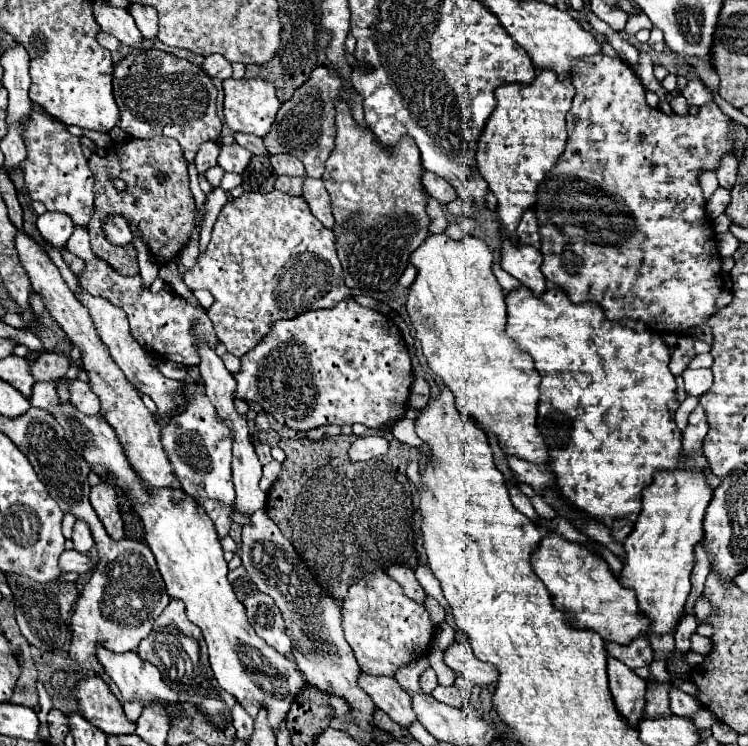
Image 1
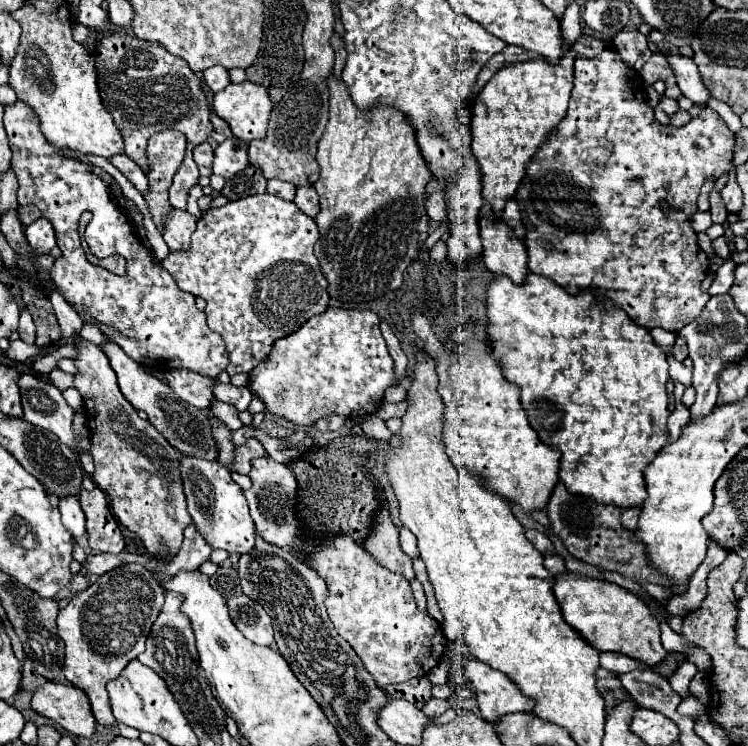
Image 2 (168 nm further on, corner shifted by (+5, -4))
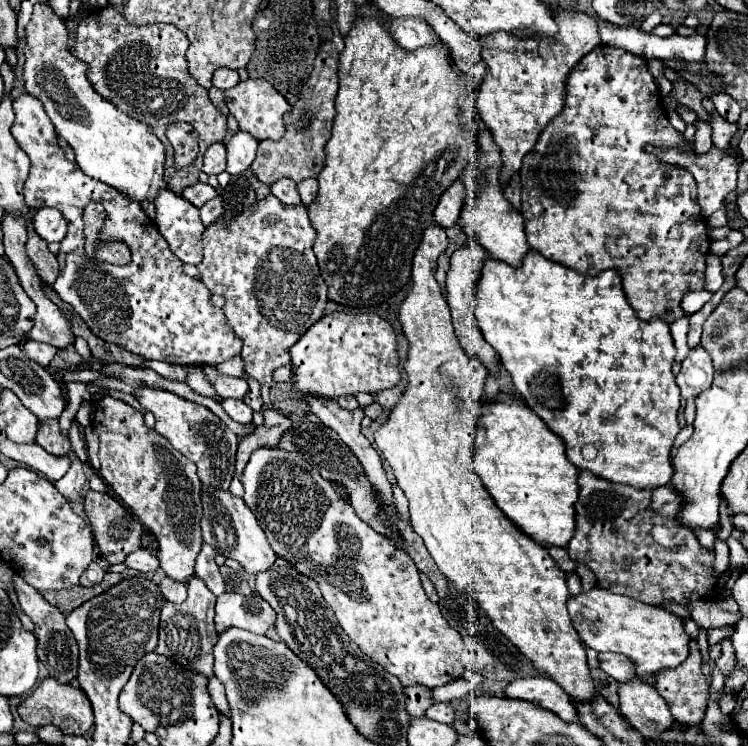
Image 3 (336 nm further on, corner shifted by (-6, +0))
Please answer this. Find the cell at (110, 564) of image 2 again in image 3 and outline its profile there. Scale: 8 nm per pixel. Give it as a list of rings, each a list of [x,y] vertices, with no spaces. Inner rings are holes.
[[[138,549],[138,551],[134,551],[132,555],[128,555],[126,557],[126,567],[128,569],[134,569],[134,571],[144,571],[144,573],[148,573],[148,571],[154,571],[154,569],[158,569],[158,557],[154,557],[152,553],[148,553],[148,551],[144,551],[144,549]]]

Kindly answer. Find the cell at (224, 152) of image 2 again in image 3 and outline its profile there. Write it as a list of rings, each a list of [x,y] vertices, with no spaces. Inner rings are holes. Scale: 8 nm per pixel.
[[[244,131],[234,133],[234,137],[226,143],[226,151],[228,151],[226,171],[230,175],[238,175],[238,173],[246,171],[256,157],[256,147],[258,147],[258,141],[254,137],[250,137],[248,133],[244,133]]]

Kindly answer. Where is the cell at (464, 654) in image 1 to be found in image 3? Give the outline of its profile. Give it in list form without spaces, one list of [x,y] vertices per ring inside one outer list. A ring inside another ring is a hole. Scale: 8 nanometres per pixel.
[[[520,677],[514,679],[506,685],[504,689],[504,697],[508,699],[522,699],[522,701],[530,701],[538,707],[544,707],[552,713],[556,713],[560,719],[564,721],[576,721],[576,707],[574,703],[568,699],[568,695],[564,693],[564,689],[554,683],[548,677]]]

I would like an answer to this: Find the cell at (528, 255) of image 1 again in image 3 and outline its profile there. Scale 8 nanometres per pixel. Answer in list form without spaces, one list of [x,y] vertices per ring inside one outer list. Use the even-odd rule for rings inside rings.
[[[482,123],[480,127],[480,145],[482,145],[482,155],[476,159],[476,163],[470,163],[466,169],[464,169],[464,179],[466,179],[466,187],[468,187],[468,193],[474,195],[472,201],[468,201],[462,209],[462,223],[464,223],[464,229],[466,233],[476,241],[480,243],[490,255],[492,259],[498,259],[498,261],[504,261],[512,267],[522,267],[522,259],[524,255],[530,251],[530,245],[526,241],[526,231],[524,231],[524,217],[520,211],[516,211],[504,197],[502,193],[502,187],[498,183],[498,175],[500,175],[500,151],[492,139],[492,133],[490,129]],[[486,171],[486,179],[488,179],[488,187],[482,191],[482,193],[476,193],[476,183],[478,183],[478,177],[480,173]]]

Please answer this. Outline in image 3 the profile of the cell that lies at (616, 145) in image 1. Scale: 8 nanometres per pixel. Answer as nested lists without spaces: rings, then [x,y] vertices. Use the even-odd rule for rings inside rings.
[[[598,45],[572,69],[566,89],[564,111],[546,125],[520,169],[520,211],[526,221],[528,245],[546,259],[558,261],[582,275],[596,277],[608,269],[618,271],[628,303],[642,321],[660,317],[666,323],[674,323],[686,317],[682,309],[684,295],[688,291],[706,289],[704,271],[706,255],[710,253],[710,237],[696,199],[696,181],[692,173],[660,161],[648,147],[676,147],[694,153],[694,143],[670,125],[646,59],[630,51]]]

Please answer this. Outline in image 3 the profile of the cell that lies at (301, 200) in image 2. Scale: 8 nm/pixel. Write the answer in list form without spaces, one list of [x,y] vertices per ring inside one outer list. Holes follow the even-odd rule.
[[[304,179],[304,181],[300,181],[298,183],[298,193],[300,193],[304,205],[314,203],[314,199],[318,195],[318,181],[316,179]]]

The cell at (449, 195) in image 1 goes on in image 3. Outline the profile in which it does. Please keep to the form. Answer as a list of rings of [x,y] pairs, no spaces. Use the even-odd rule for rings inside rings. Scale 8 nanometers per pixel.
[[[458,177],[442,195],[440,203],[434,209],[434,221],[440,227],[452,227],[460,219],[460,211],[468,199],[468,191],[464,191],[464,177]]]

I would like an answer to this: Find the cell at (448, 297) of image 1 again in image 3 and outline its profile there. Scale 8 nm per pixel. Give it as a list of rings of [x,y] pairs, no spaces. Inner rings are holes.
[[[498,391],[494,401],[482,399],[482,415],[474,437],[474,467],[484,487],[502,509],[502,513],[516,523],[526,535],[542,545],[566,547],[574,533],[574,503],[578,499],[578,469],[568,461],[564,441],[554,435],[544,421],[520,399],[516,393]]]

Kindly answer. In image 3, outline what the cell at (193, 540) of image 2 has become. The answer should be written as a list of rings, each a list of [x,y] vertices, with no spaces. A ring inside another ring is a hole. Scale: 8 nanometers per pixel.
[[[164,577],[162,583],[160,583],[160,587],[162,587],[162,593],[164,593],[164,597],[166,597],[168,601],[172,601],[172,603],[182,603],[182,601],[186,599],[188,583],[190,583],[190,579],[186,579],[184,583],[176,583],[174,579]]]

